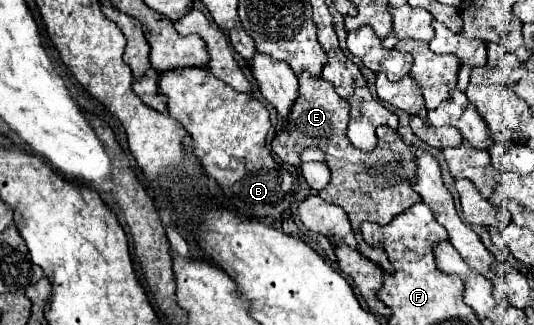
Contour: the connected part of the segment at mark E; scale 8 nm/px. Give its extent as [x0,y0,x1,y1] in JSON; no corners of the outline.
[272,71,422,273]

